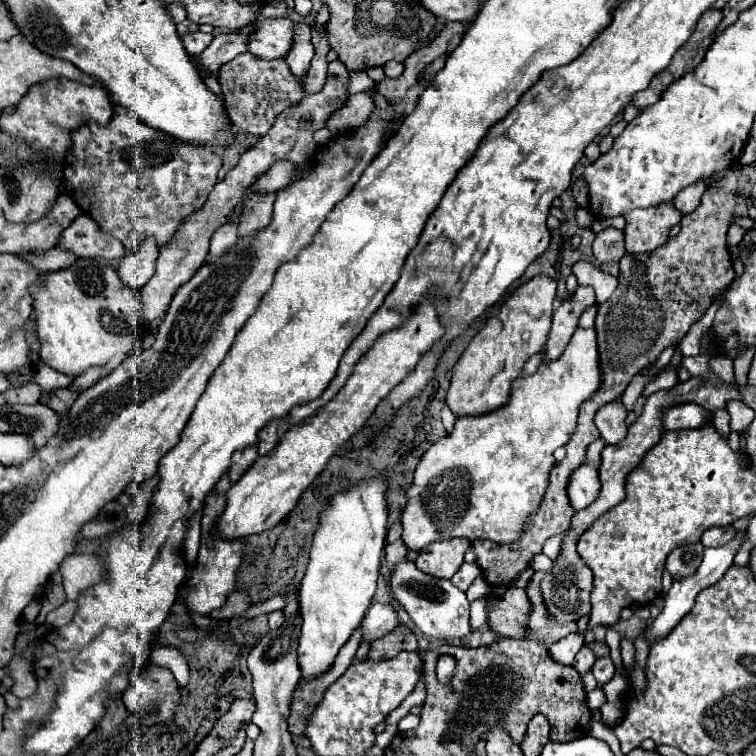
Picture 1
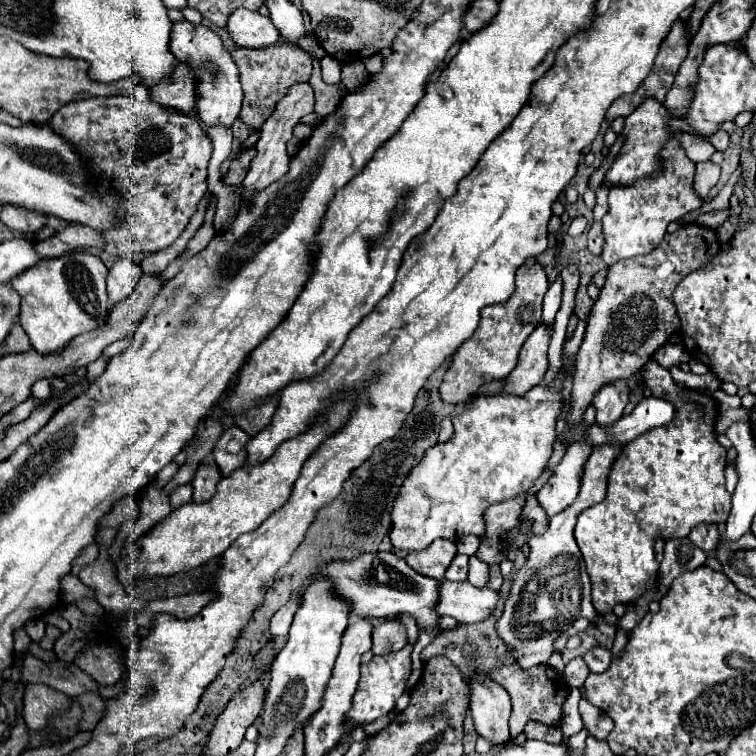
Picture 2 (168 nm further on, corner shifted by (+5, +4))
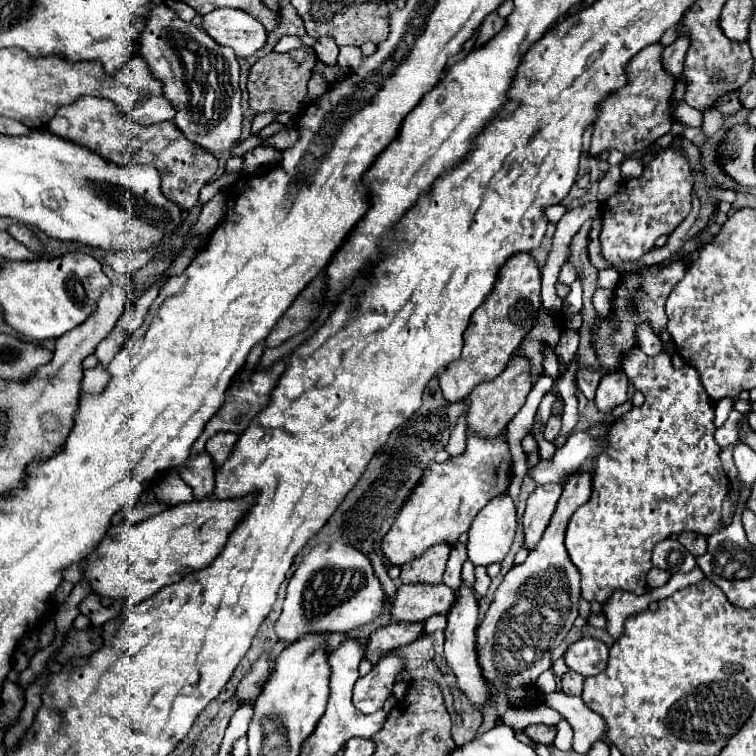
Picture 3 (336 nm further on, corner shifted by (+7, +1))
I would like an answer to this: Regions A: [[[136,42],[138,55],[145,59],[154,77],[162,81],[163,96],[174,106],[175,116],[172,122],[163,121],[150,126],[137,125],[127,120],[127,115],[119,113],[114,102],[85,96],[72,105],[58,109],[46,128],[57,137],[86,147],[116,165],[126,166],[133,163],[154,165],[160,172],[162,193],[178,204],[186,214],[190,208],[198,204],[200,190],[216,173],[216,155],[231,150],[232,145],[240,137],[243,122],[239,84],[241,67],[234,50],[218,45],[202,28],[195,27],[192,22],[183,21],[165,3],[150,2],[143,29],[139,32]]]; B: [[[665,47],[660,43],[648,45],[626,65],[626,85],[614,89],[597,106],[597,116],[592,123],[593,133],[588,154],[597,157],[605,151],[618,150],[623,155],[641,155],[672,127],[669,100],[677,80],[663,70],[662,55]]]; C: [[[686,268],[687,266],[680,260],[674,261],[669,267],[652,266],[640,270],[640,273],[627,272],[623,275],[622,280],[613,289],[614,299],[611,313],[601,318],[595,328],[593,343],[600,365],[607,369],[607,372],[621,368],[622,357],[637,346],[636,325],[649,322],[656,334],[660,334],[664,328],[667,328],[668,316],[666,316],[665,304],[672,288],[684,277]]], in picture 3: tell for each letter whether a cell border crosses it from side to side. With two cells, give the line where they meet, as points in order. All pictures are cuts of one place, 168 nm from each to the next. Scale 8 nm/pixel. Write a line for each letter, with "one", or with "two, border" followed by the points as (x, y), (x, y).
A: two, border (170, 122), (191, 143), (215, 155)
B: one
C: one

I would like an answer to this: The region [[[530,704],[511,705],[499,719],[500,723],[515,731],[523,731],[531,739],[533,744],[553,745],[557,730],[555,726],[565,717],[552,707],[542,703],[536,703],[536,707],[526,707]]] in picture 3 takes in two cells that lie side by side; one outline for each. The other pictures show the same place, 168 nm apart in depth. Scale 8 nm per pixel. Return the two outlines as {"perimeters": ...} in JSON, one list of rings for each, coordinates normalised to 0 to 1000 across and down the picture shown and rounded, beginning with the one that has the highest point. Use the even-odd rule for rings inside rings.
{"perimeters":[[[[709,930],[709,935],[696,935],[701,931],[685,931],[684,935],[676,933],[660,951],[661,956],[681,967],[692,967],[706,958],[718,958],[725,960],[738,960],[747,948],[730,935],[717,930]]],[[[706,958],[698,960],[692,968],[698,972],[705,984],[714,983],[716,985],[731,985],[733,976],[735,975],[737,966],[734,960],[725,960],[718,958]]]]}

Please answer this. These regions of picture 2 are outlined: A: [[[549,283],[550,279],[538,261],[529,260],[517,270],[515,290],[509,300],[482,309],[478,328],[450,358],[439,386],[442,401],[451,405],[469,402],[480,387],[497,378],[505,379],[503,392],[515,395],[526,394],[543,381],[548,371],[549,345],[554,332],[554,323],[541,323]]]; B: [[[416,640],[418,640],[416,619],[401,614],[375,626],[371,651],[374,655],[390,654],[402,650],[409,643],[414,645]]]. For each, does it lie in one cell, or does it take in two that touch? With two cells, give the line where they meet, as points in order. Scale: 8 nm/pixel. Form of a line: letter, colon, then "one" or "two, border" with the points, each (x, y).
A: two, border (541, 323), (527, 336), (519, 350), (517, 364), (504, 378)
B: two, border (396, 618), (404, 626), (409, 642)

